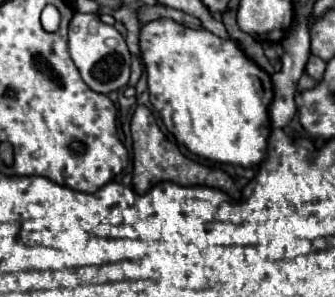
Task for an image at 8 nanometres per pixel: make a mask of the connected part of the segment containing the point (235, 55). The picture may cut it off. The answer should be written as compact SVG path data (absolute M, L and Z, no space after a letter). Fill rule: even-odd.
M155 19L141 27L139 45L149 77L151 105L181 145L217 163L253 167L265 159L271 131L267 107L273 101L273 83L261 67L243 55L235 39L221 39L207 29L189 29L173 19Z

